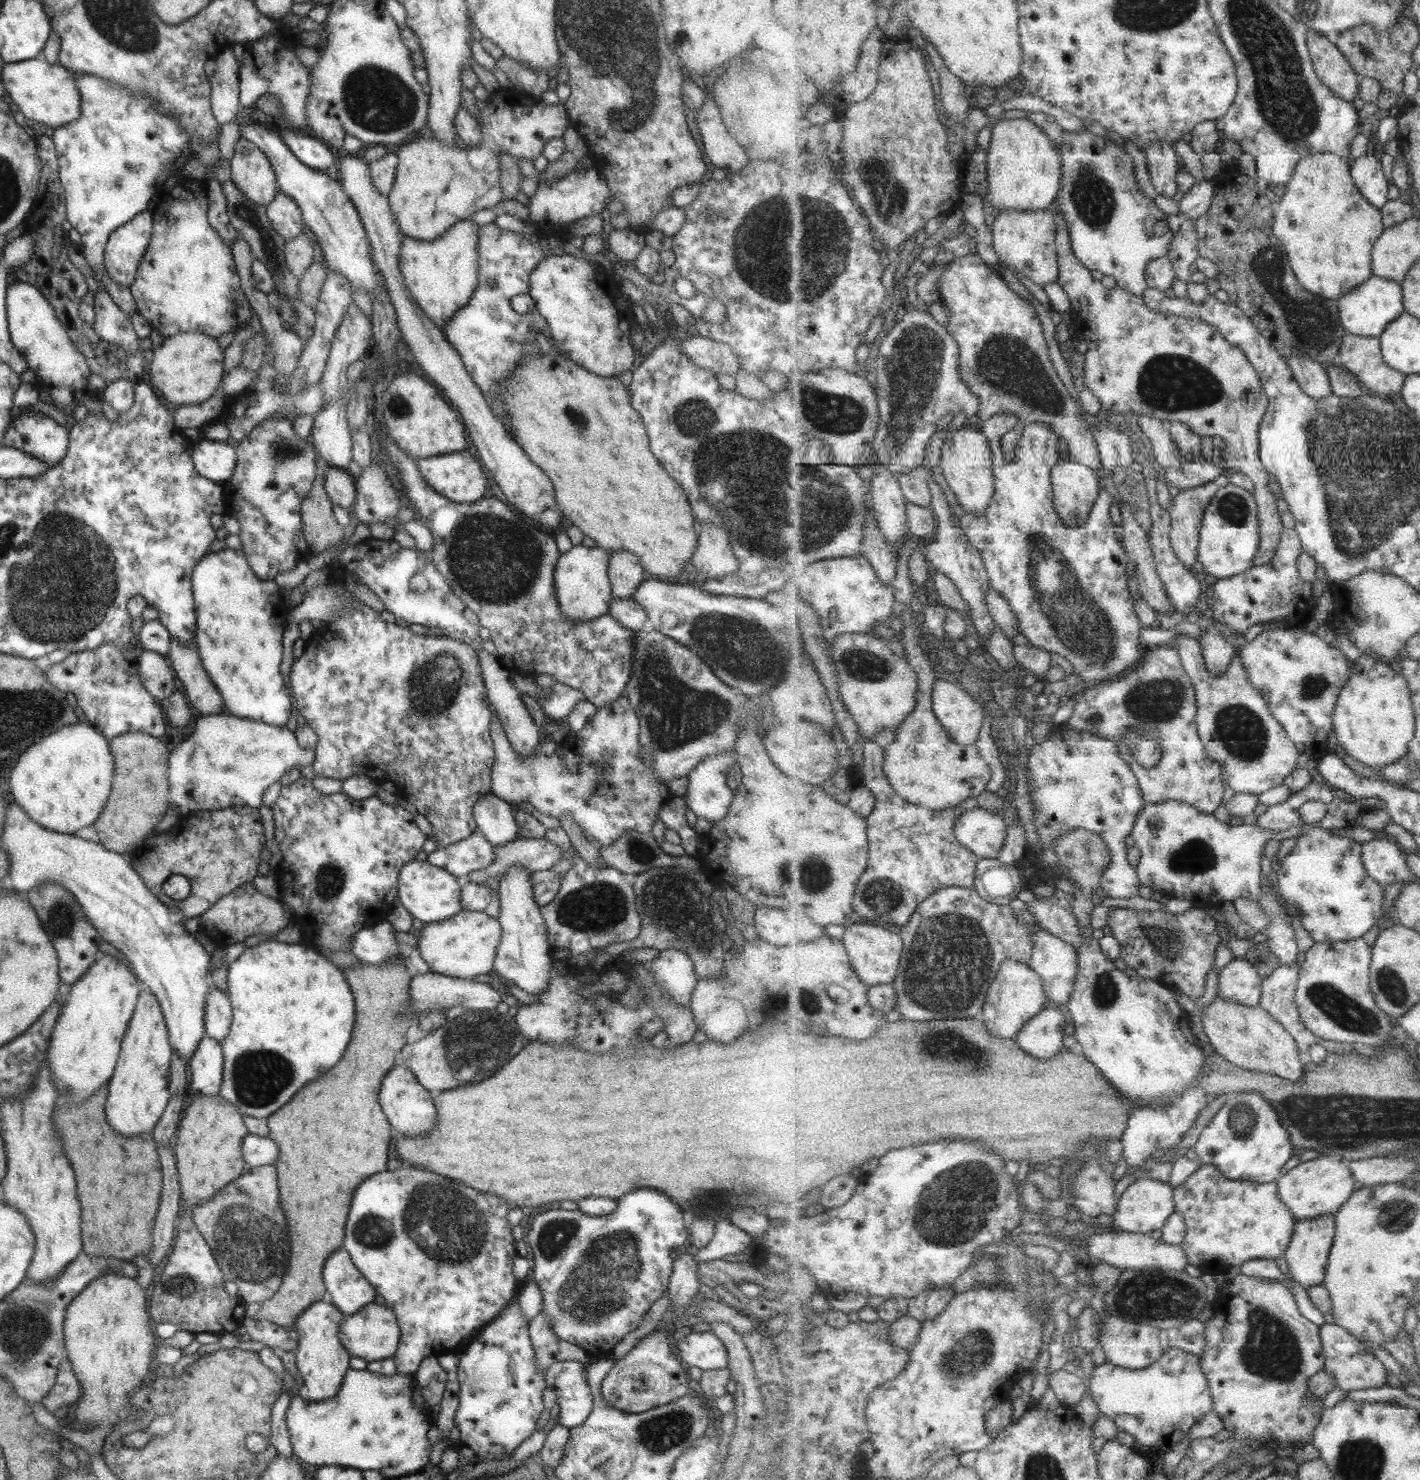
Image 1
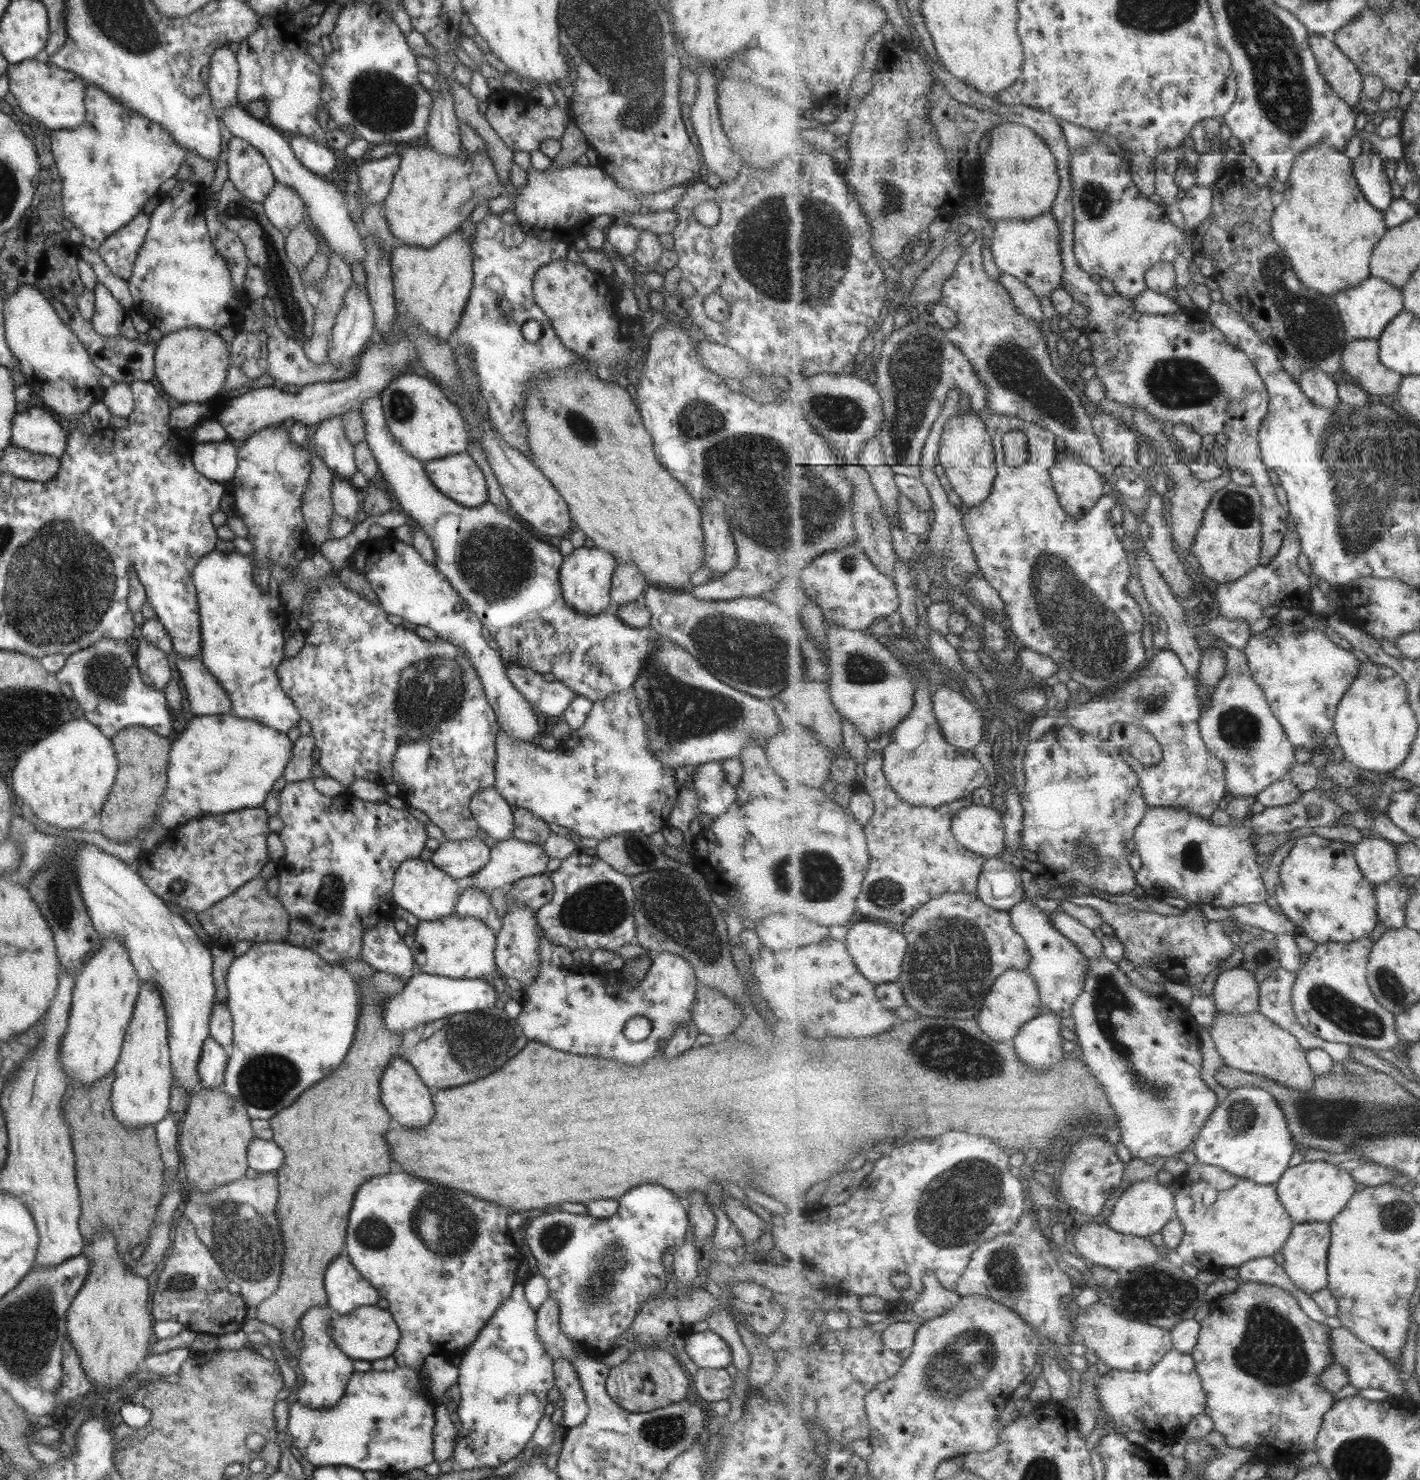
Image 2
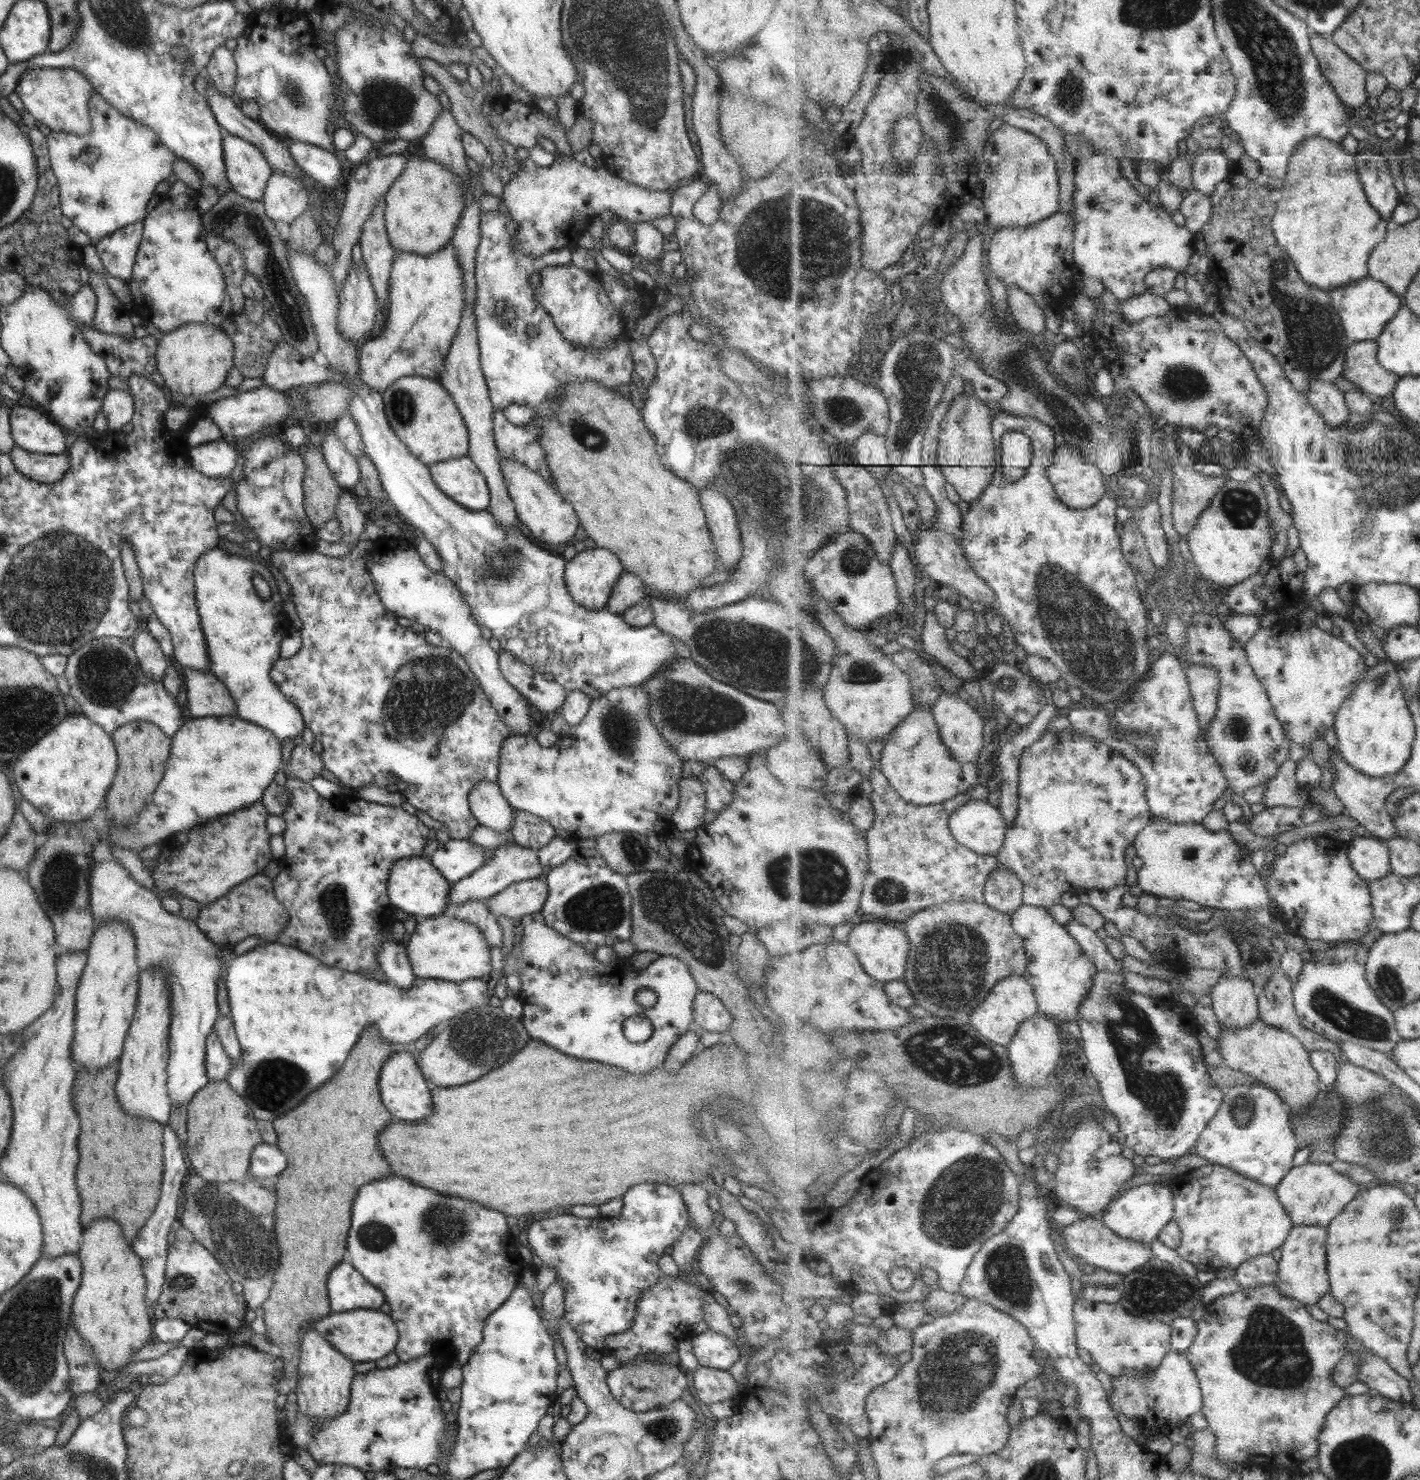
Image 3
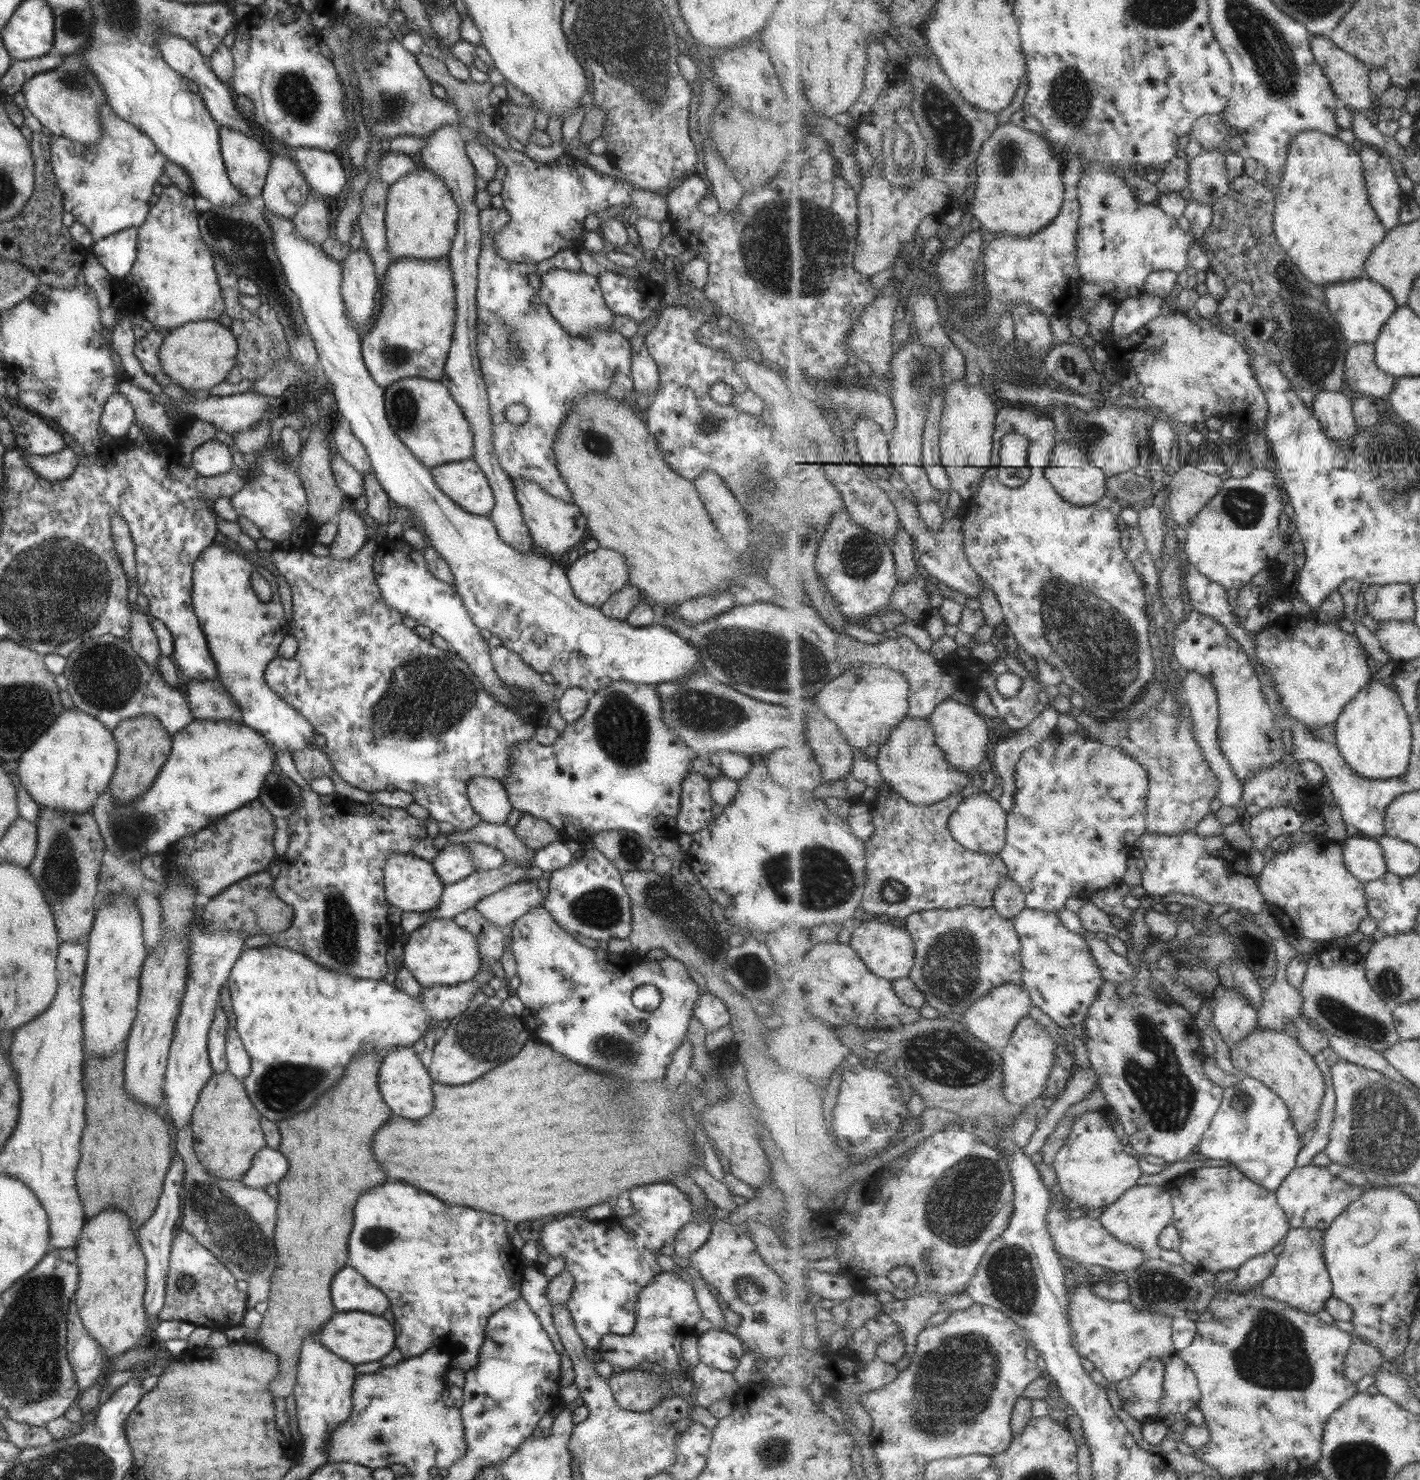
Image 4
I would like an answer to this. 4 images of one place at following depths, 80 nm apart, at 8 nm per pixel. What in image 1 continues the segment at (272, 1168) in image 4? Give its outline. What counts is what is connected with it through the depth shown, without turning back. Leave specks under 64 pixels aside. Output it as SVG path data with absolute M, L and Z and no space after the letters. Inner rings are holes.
M245 1133L241 1139L241 1154L246 1168L274 1164L277 1145L267 1136Z

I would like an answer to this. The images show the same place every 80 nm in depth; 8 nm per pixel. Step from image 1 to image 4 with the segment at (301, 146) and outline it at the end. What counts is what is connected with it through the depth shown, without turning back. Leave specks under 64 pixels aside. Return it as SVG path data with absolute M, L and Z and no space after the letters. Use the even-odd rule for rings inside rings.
M297 147L292 152L293 161L295 161L298 171L301 172L302 177L309 186L324 196L328 202L332 202L333 198L345 186L346 174L343 173L343 169L346 167L346 163L341 154L339 152L325 152L324 150L305 147Z

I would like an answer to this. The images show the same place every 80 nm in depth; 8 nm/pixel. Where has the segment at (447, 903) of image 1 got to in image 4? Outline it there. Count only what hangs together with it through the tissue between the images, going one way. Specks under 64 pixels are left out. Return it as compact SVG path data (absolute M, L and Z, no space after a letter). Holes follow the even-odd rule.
M413 854L391 855L383 866L384 896L391 907L402 912L427 912L437 909L444 884L435 875L432 865Z

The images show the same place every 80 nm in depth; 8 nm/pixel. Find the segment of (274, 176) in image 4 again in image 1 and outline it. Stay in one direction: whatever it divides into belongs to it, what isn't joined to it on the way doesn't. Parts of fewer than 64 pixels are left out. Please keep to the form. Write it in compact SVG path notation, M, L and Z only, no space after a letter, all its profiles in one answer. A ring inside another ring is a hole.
M278 190L275 198L265 208L266 217L271 223L272 229L279 234L284 242L289 242L301 234L304 224L300 210L292 198L285 196Z

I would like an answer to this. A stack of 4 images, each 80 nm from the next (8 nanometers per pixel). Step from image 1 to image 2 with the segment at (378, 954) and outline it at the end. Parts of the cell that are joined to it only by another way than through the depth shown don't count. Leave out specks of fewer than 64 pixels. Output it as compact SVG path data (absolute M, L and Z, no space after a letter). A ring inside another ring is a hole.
M391 919L376 922L373 928L362 934L360 958L374 971L393 974L395 978L401 978L404 984L415 974L412 952L403 943L402 937L397 935Z

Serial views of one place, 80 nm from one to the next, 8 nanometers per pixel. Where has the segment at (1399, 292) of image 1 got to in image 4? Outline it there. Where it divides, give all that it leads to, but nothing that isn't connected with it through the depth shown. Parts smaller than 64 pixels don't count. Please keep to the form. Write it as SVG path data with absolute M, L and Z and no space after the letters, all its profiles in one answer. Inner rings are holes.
M1367 276L1349 281L1330 282L1324 288L1329 308L1334 319L1340 324L1345 338L1352 343L1375 342L1382 329L1398 309L1398 304L1387 287L1376 283Z

